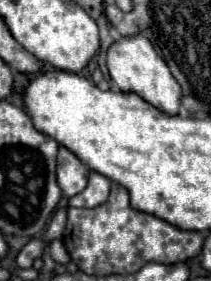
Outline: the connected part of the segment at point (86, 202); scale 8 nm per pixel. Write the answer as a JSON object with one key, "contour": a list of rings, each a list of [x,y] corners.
{"contour":[[[92,172],[86,190],[76,194],[76,196],[72,196],[70,198],[70,206],[76,206],[76,208],[96,208],[96,206],[100,206],[100,204],[104,204],[108,200],[110,186],[112,186],[112,182],[106,176],[102,176],[98,172]]]}

